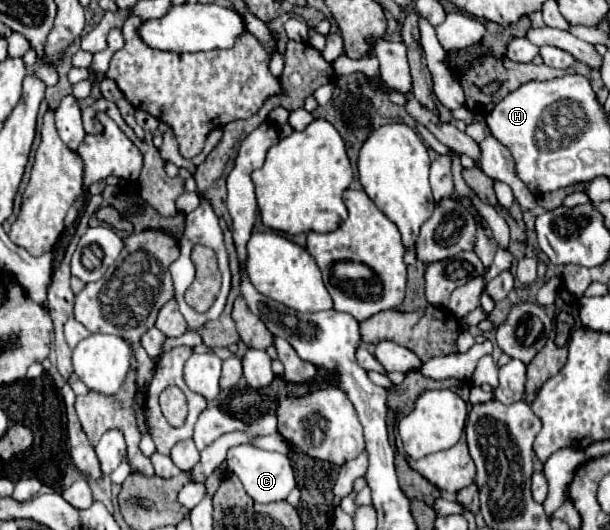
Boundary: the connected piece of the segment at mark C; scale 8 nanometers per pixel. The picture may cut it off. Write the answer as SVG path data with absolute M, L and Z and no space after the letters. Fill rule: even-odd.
M241 444L241 446L235 446L229 450L227 452L227 470L233 472L241 480L245 492L255 502L285 500L289 496L289 492L295 488L295 476L293 476L293 468L291 468L289 458L279 452L261 450L253 444Z

